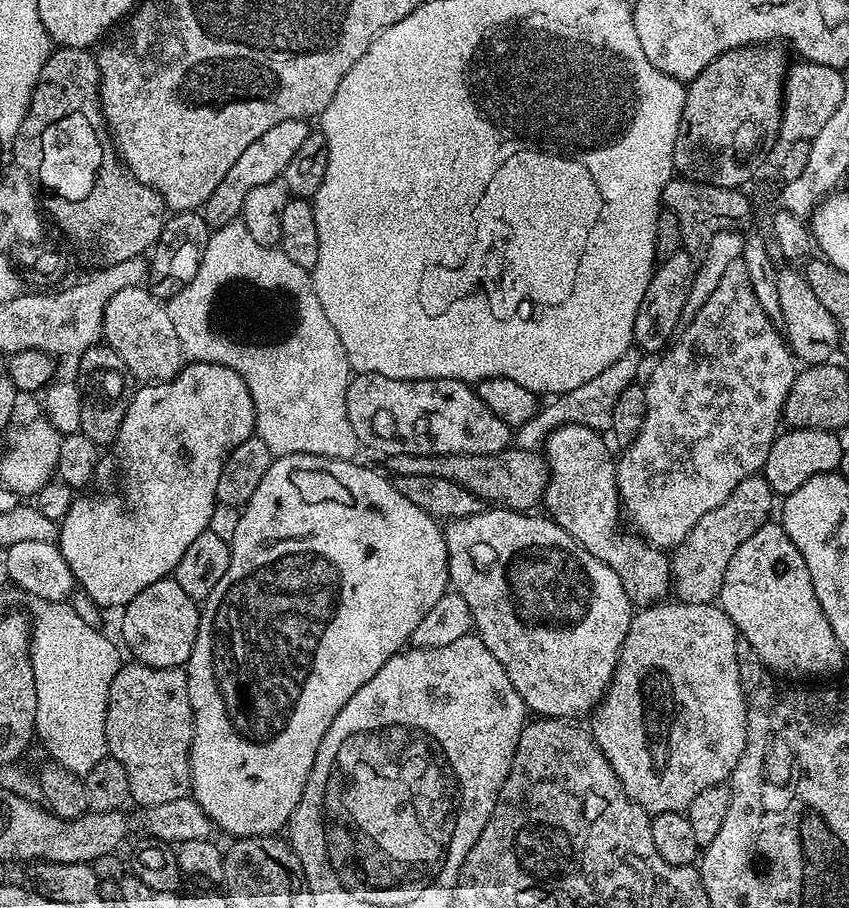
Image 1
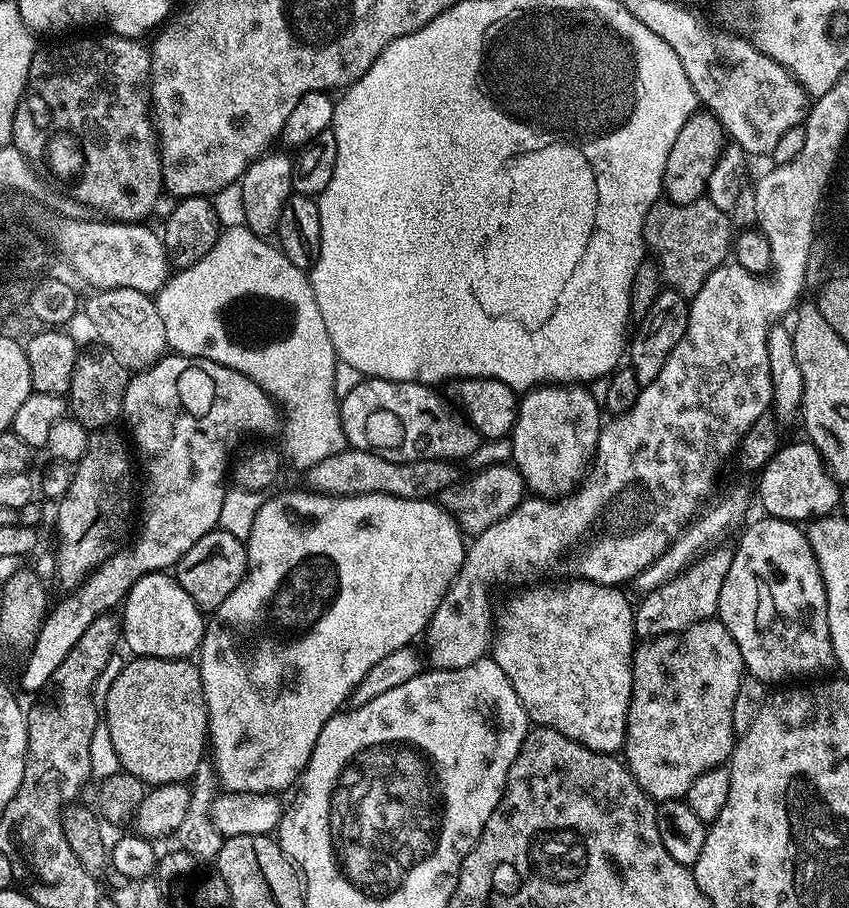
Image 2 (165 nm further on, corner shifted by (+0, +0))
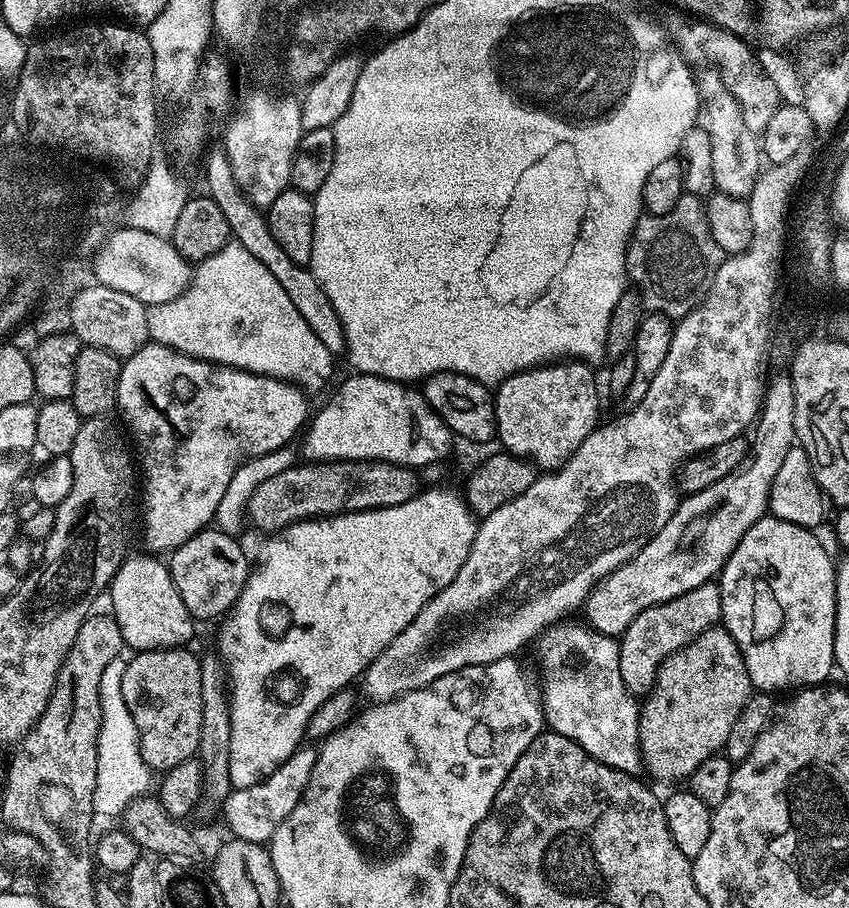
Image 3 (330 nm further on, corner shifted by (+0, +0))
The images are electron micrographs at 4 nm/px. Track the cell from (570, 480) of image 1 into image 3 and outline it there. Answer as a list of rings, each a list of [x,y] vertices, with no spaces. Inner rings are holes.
[[[549,362],[535,368],[525,368],[523,372],[516,372],[510,378],[506,378],[495,389],[496,402],[496,436],[501,445],[514,456],[522,456],[532,461],[533,464],[544,470],[555,470],[562,467],[569,458],[582,446],[582,442],[597,428],[600,416],[600,392],[596,389],[596,376],[591,372],[589,365],[584,362]]]

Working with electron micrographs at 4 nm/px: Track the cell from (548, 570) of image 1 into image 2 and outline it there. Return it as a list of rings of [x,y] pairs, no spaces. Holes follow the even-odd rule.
[[[568,578],[565,584],[540,584],[537,588],[528,588],[517,596],[512,596],[504,604],[504,609],[498,612],[494,620],[494,635],[490,645],[491,659],[495,660],[498,666],[510,678],[514,686],[514,694],[522,702],[529,721],[533,725],[542,728],[553,728],[566,738],[578,742],[595,752],[606,752],[616,754],[624,747],[624,731],[628,725],[628,707],[630,706],[630,694],[632,693],[632,653],[634,641],[637,639],[636,625],[634,623],[634,604],[623,596],[619,587],[610,584],[596,584],[593,580],[583,578]]]

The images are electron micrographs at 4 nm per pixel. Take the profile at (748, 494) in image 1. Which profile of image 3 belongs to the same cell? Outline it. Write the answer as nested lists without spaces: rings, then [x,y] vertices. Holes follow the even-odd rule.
[[[716,582],[698,586],[670,602],[650,606],[650,610],[642,610],[642,614],[638,614],[634,622],[630,622],[630,626],[618,640],[618,666],[626,690],[637,698],[647,697],[654,686],[662,662],[666,662],[666,658],[685,648],[707,628],[717,627],[721,623],[721,610],[720,586]]]

